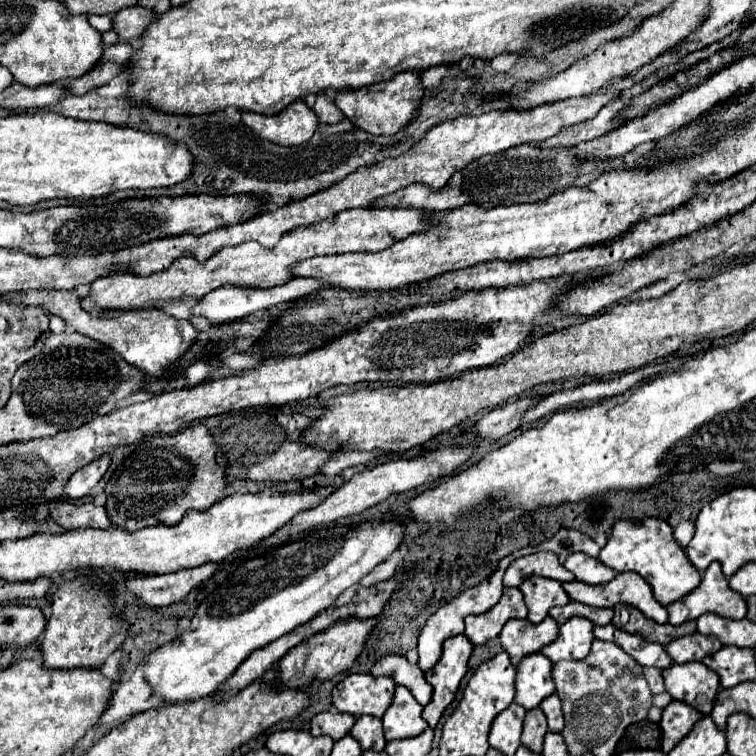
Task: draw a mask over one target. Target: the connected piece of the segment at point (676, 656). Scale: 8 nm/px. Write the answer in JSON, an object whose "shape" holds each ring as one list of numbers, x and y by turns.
{"shape":[[692,633,668,643,666,651,674,659,674,663,690,663,690,661,702,661,706,655,712,655,720,647,722,643,714,635]]}

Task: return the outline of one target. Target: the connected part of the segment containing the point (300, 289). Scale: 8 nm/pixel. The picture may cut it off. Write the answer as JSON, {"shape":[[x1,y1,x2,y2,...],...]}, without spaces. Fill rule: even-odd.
{"shape":[[290,279,284,285,278,287,270,287,270,289,256,289,256,287,220,287,218,291,210,291,210,295,204,297,204,301,200,305,196,305,192,309,194,315,204,315,210,325,222,325,222,323,232,323,236,319,248,317,248,315,258,315,268,311,270,307,276,307,280,303,294,303,298,299,308,297,310,293,316,293,320,289,324,289,324,283,318,283,318,279]]}

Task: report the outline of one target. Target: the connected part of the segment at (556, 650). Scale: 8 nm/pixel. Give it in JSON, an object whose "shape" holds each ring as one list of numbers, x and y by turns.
{"shape":[[572,617,566,625,560,627,560,635,554,643,542,647,540,653,544,653,552,663,560,659,584,659,590,651,590,643,594,641,592,635,594,623,590,623,584,617]]}

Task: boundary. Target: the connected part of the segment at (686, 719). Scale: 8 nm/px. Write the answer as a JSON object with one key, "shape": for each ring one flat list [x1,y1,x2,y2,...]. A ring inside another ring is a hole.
{"shape":[[672,701,664,709,662,721,660,721,660,727,662,727,662,751,668,753,670,749,674,749,680,743,680,739,684,739,700,719,702,719,702,713,698,713,688,703]]}

